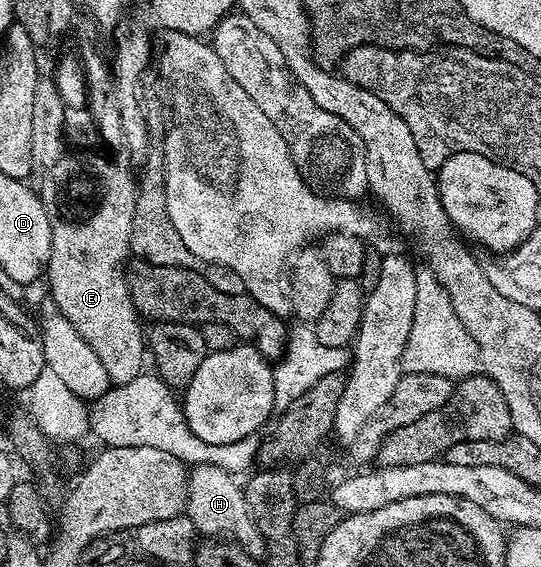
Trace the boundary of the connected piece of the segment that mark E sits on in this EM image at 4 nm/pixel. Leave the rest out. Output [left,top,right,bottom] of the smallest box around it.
[46,153,146,386]

